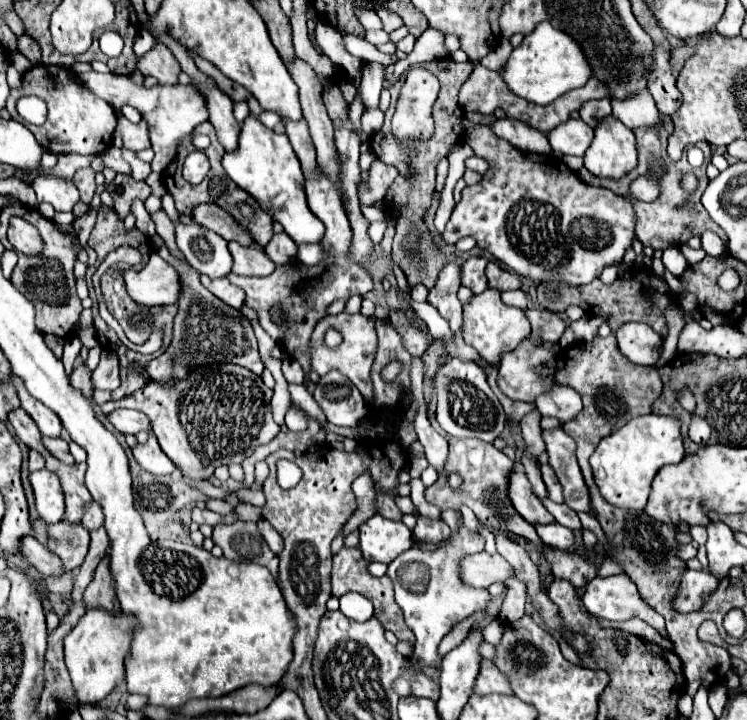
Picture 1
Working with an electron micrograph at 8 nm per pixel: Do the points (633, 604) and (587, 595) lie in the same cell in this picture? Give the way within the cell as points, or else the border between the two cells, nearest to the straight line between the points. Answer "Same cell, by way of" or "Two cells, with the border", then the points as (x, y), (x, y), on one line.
Same cell, by way of (610, 599)

